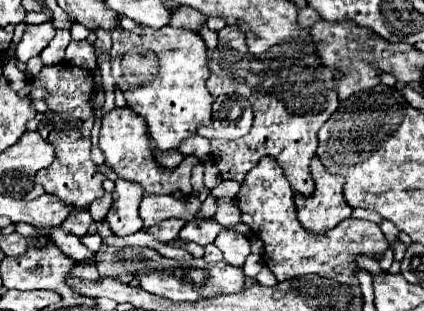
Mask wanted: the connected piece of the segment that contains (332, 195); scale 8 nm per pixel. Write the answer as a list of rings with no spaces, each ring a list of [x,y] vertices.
[[[314,156],[310,162],[310,172],[316,184],[312,196],[296,194],[294,202],[298,208],[298,220],[308,232],[324,232],[334,228],[338,222],[352,214],[352,208],[342,196],[342,176],[330,174],[322,162]]]

